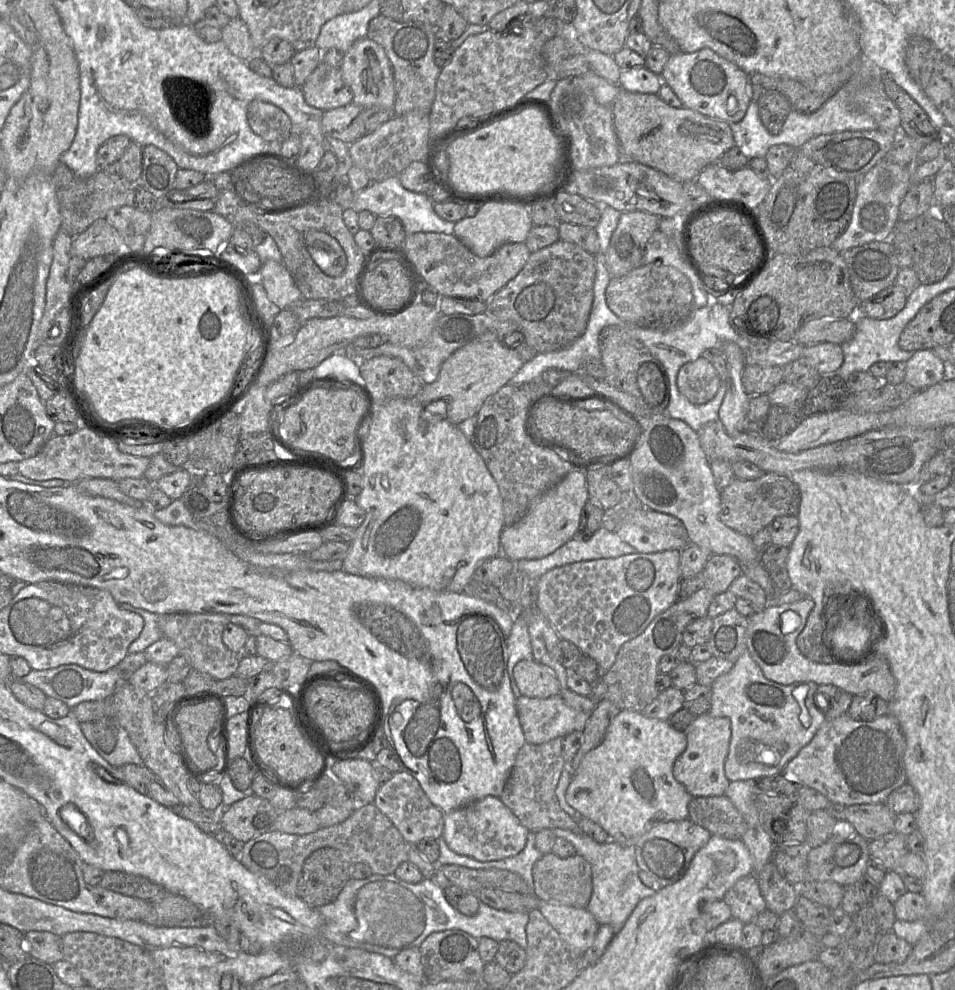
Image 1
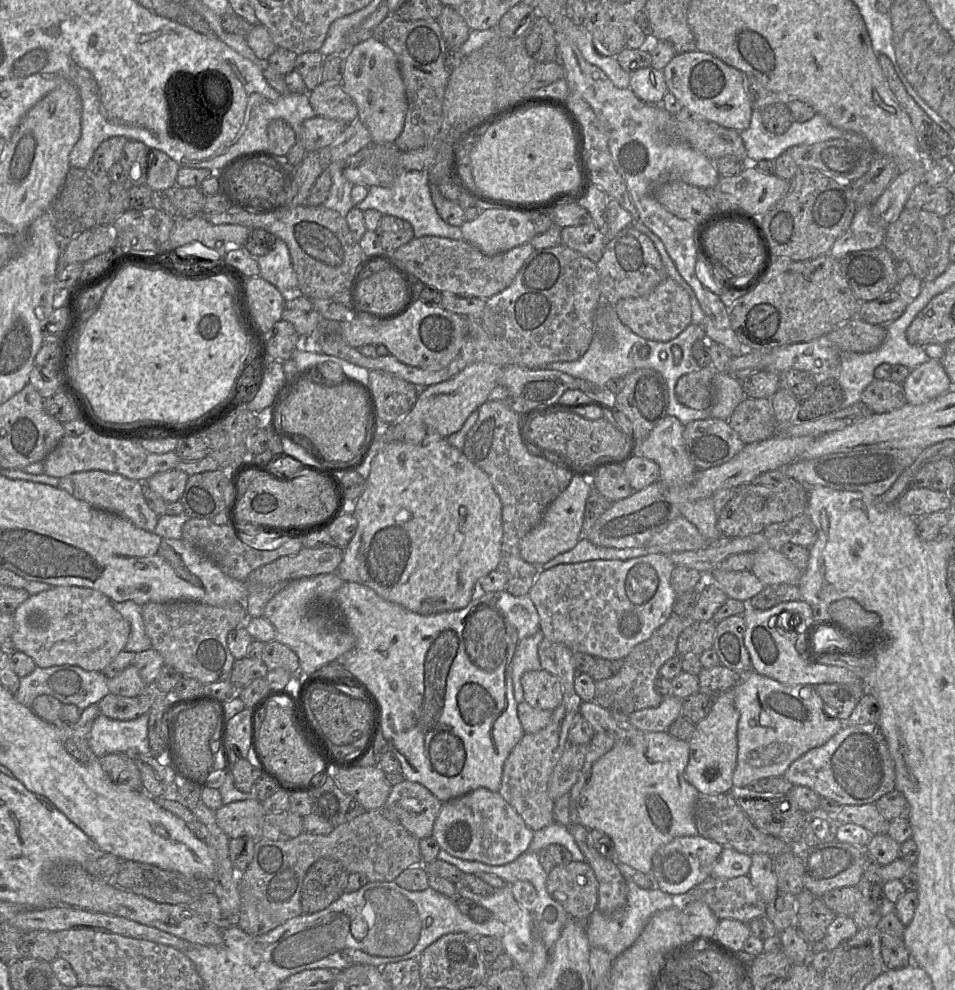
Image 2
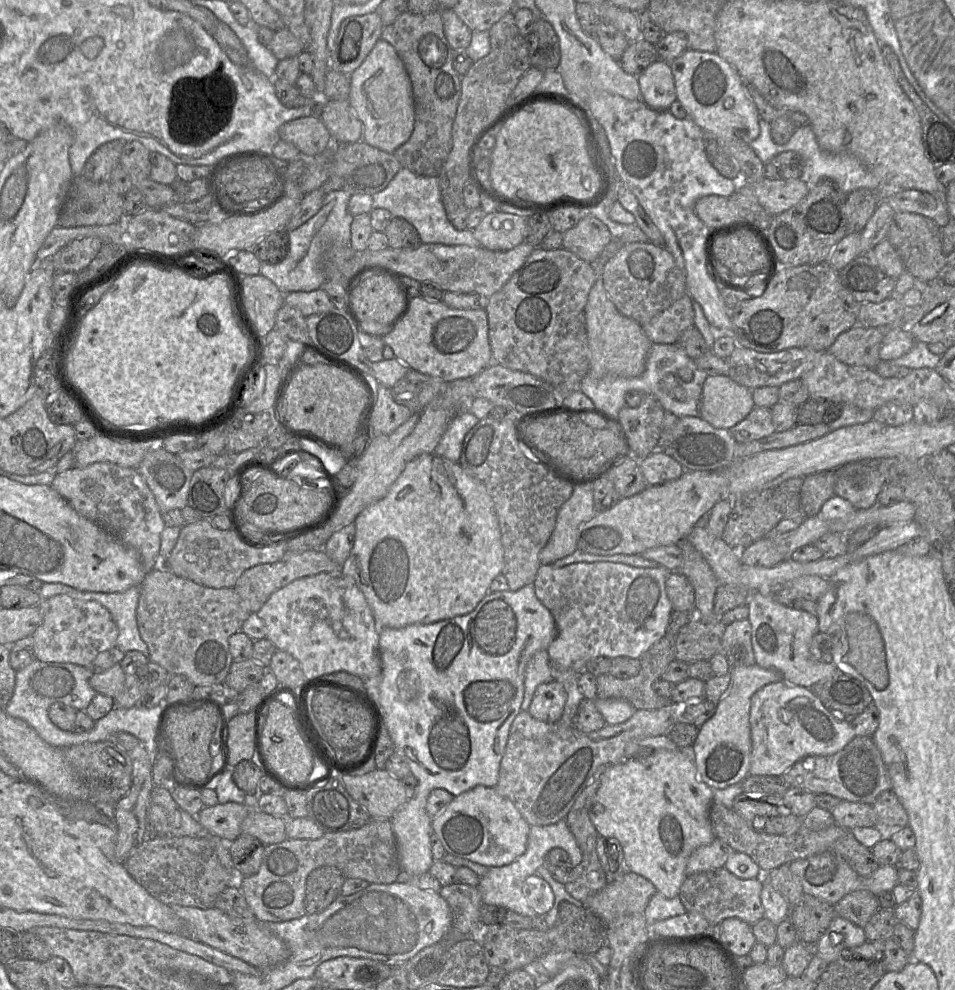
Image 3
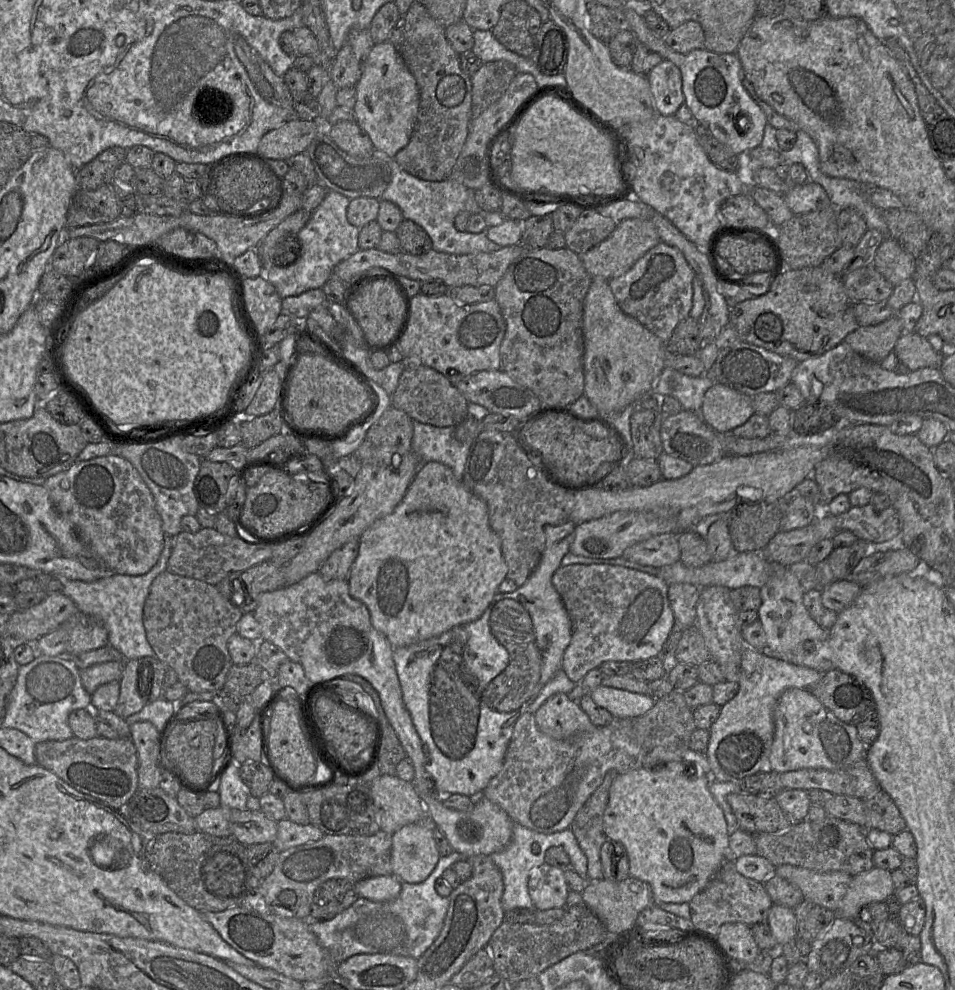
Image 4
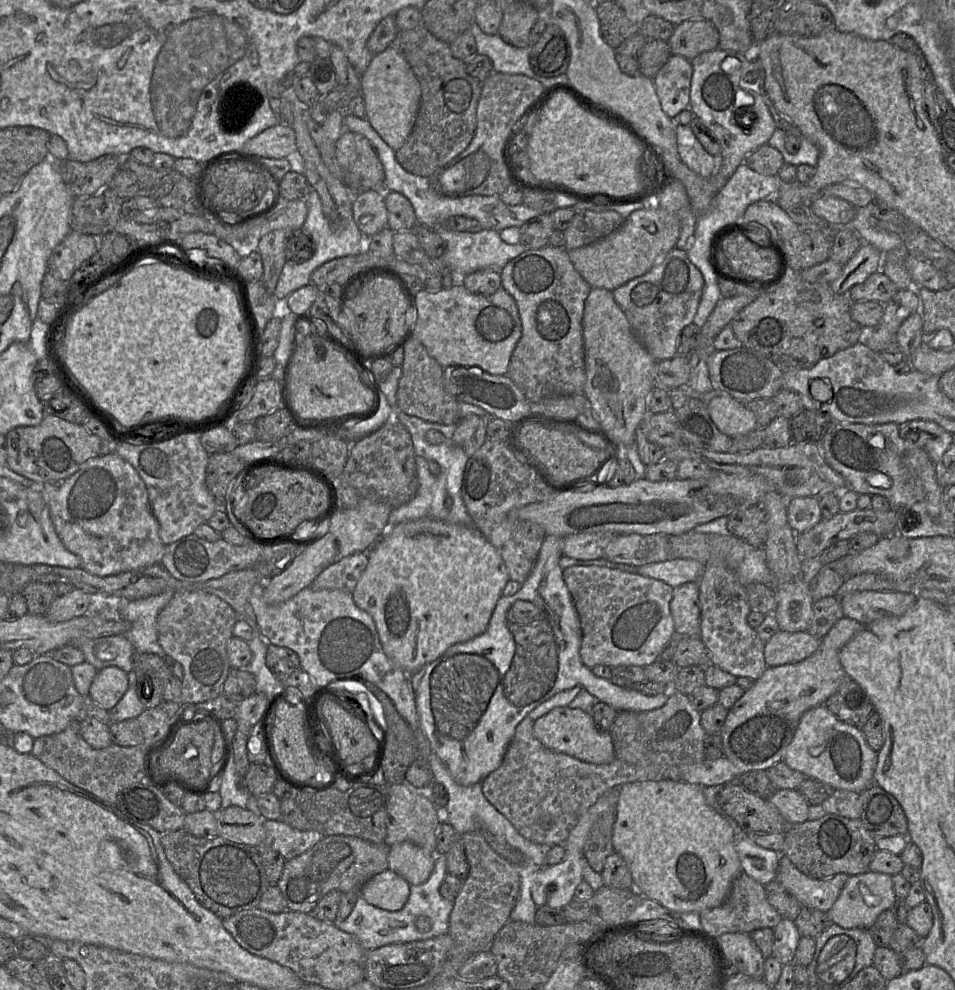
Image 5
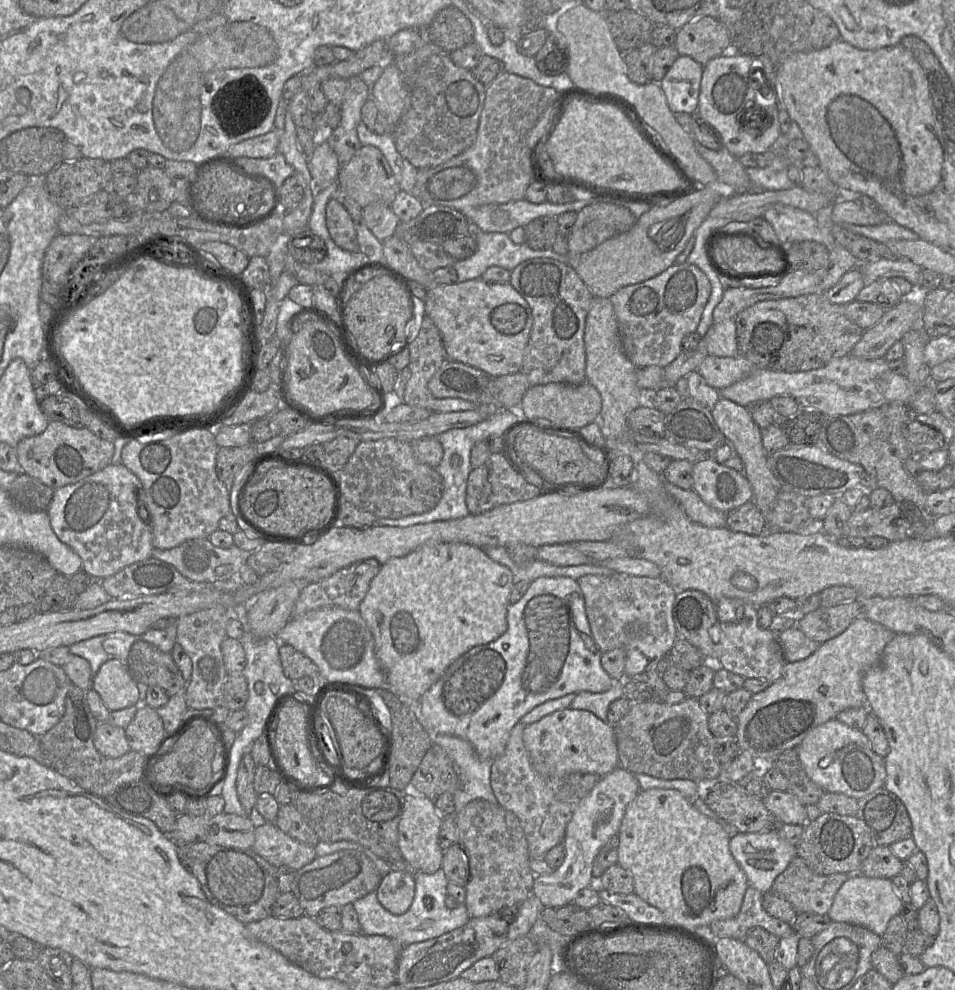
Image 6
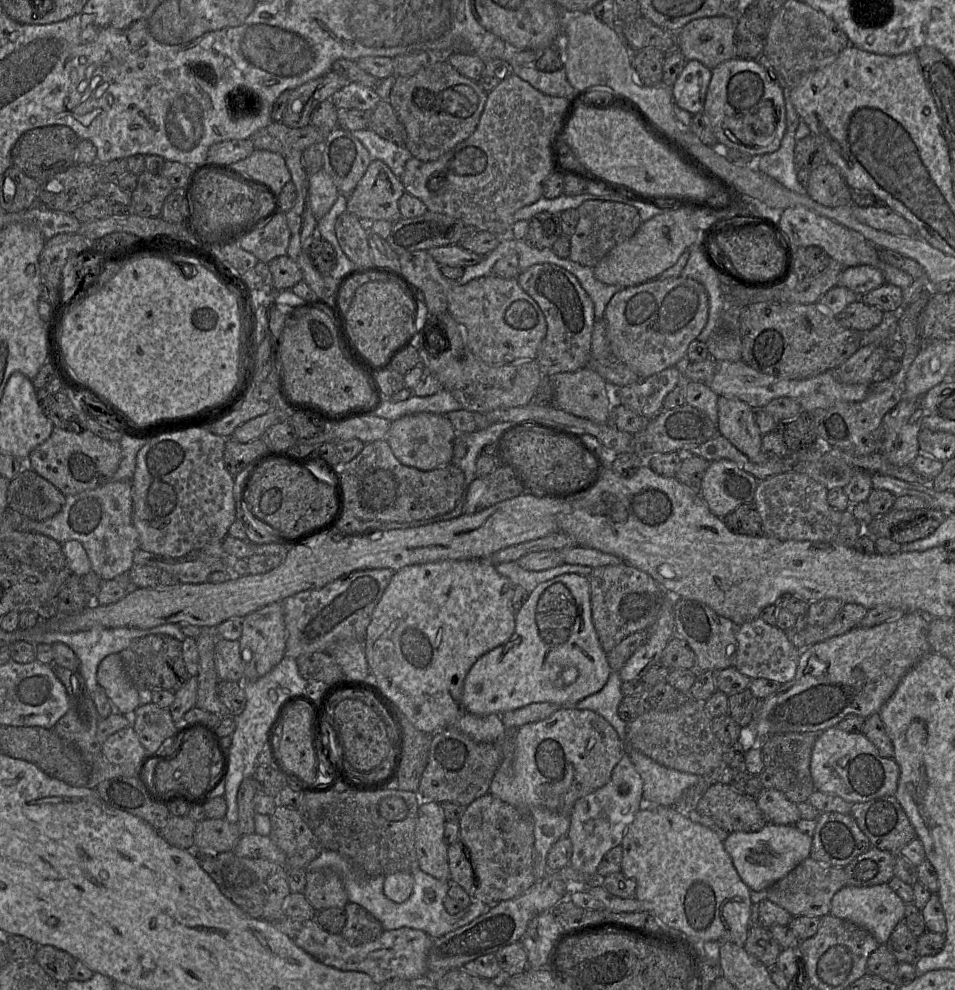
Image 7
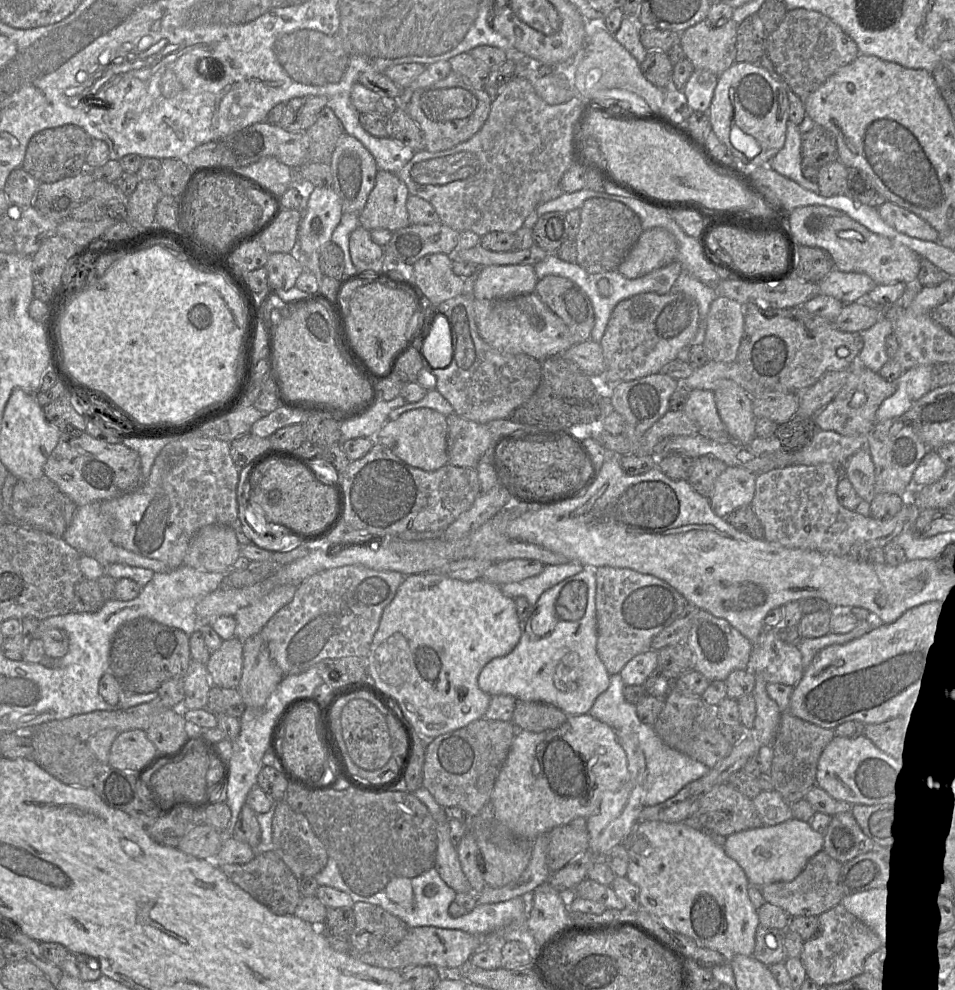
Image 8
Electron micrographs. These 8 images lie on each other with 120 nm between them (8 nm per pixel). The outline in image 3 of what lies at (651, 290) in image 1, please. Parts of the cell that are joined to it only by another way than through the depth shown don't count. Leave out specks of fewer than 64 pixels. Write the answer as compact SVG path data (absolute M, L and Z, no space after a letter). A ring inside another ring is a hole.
M685 294L669 308L653 317L642 329L654 344L675 344L681 334L694 325L692 298Z

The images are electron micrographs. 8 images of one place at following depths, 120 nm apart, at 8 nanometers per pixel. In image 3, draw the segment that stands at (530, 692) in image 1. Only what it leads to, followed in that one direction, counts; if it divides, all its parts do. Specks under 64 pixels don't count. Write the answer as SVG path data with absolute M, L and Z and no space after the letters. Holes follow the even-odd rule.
M556 680L540 684L532 697L528 712L537 720L555 723L560 720L567 700L567 693Z

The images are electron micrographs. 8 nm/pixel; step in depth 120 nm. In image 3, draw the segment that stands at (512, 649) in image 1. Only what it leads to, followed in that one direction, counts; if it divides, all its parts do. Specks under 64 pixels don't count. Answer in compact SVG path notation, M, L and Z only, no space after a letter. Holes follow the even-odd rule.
M547 650L534 654L525 669L524 697L521 711L527 711L536 688L545 682L554 680L551 674L551 660Z

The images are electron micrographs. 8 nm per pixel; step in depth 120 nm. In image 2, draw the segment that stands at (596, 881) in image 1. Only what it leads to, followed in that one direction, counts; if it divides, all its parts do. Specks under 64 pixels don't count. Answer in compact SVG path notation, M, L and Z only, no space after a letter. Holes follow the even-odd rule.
M557 822L535 831L527 851L533 851L538 854L539 850L552 844L559 844L567 848L574 861L585 861L583 853L578 847L572 834L568 831L568 828ZM632 876L631 880L626 880L626 883L627 902L622 910L620 919L610 918L601 913L597 908L587 919L586 933L591 948L602 948L612 957L617 957L636 941L654 914L674 906L672 895L661 891L659 888L641 888L633 881Z

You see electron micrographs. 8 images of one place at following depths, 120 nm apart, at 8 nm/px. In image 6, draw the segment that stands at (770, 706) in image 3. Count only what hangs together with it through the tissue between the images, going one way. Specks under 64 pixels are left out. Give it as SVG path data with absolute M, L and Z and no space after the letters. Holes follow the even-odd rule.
M836 718L812 729L796 749L809 779L825 792L842 793L858 800L884 785L884 759L873 752L862 730L851 728Z

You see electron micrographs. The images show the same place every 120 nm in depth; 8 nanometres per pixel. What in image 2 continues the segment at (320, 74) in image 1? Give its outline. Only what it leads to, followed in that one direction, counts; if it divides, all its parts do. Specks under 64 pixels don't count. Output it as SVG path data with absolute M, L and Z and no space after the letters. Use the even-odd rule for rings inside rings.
M320 83L308 93L317 116L351 123L358 119L358 109L341 84Z

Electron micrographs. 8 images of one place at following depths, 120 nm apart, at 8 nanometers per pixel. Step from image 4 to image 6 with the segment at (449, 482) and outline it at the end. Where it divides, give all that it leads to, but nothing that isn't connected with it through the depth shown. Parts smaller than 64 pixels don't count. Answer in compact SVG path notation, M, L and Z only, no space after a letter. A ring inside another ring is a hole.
M466 543L427 544L381 564L358 611L375 641L377 659L388 686L403 701L417 707L423 694L447 668L471 648L498 639L507 630L512 572L493 561L484 549Z

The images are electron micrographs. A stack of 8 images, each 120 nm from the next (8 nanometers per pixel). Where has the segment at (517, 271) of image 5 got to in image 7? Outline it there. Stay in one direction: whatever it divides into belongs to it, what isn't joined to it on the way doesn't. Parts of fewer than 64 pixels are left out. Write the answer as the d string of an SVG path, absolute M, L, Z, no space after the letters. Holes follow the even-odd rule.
M549 263L536 264L521 272L518 284L539 306L547 324L536 362L543 376L572 373L590 366L594 304L578 279L567 270Z

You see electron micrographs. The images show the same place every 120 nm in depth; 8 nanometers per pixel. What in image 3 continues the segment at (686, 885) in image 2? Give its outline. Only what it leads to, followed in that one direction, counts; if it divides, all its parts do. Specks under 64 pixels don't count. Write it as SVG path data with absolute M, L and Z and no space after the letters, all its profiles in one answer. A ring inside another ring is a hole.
M714 839L712 843L701 846L691 853L686 864L686 875L722 868L728 857L735 852L727 843Z

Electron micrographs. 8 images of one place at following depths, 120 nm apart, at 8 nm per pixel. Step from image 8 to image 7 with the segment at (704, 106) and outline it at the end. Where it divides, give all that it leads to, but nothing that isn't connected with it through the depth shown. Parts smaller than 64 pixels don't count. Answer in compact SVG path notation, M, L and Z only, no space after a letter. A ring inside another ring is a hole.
M688 60L672 86L673 100L680 108L695 115L703 112L712 70L697 60Z

